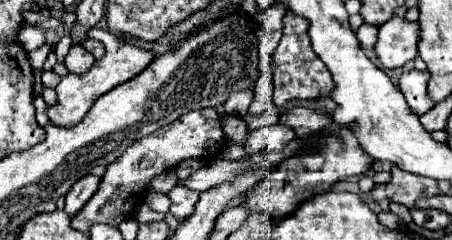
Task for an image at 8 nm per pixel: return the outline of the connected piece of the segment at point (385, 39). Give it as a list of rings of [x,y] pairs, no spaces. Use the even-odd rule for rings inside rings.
[[[392,17],[384,25],[380,25],[374,51],[386,69],[400,69],[406,65],[406,61],[418,55],[418,39],[418,21]]]

